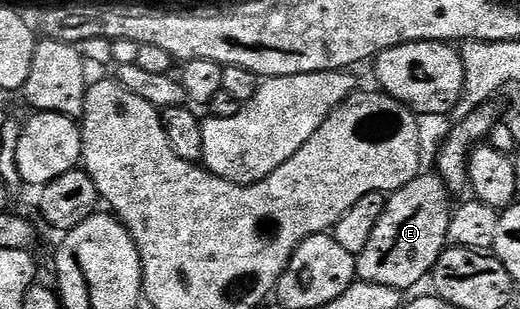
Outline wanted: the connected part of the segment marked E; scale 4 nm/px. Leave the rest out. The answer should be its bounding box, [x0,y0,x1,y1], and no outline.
[355,171,452,291]

